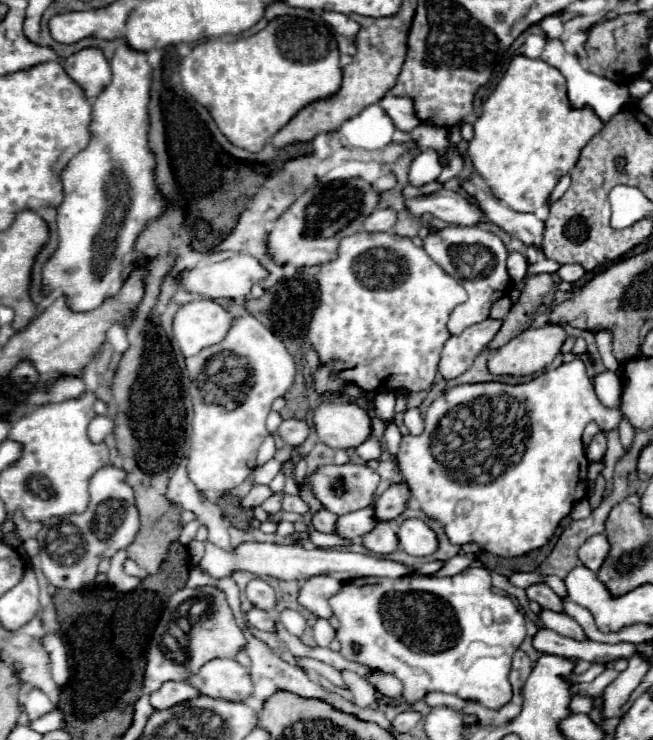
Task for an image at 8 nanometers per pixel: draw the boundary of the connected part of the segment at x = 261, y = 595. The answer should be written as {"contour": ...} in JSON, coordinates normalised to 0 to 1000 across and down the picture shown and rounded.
{"contour":[[[389,781],[377,789],[377,805],[392,822],[401,822],[401,824],[410,824],[410,827],[420,824],[423,803],[420,803],[417,792],[410,786],[404,786],[401,781]]]}

